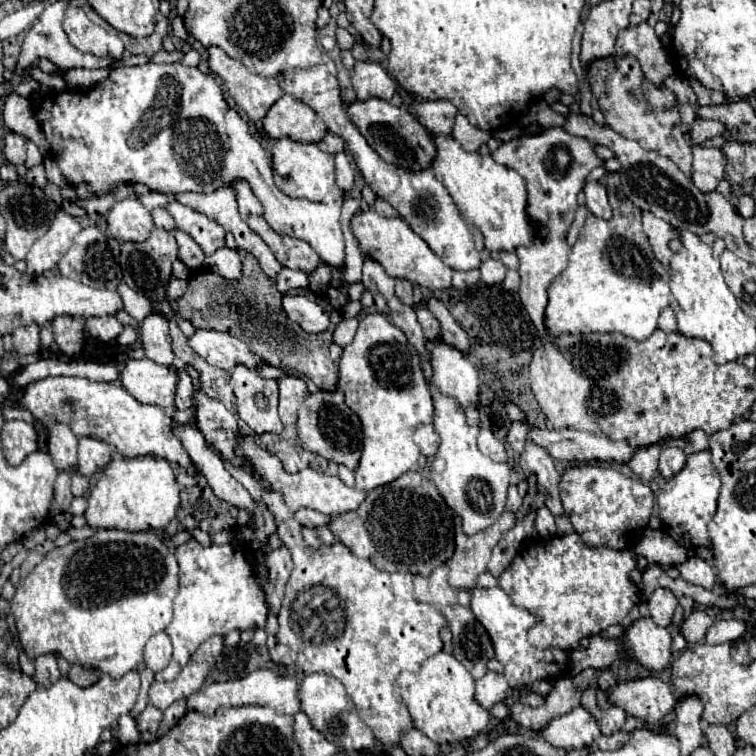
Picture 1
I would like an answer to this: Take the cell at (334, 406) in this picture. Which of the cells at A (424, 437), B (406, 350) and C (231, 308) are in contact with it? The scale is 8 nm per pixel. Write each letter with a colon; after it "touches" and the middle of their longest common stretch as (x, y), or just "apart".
A: apart
B: touches (359, 421)
C: touches (328, 390)

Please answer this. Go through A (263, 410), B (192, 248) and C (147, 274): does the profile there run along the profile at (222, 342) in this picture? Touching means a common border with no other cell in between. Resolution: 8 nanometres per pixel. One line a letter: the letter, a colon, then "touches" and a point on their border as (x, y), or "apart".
A: touches (244, 366)
B: apart
C: apart

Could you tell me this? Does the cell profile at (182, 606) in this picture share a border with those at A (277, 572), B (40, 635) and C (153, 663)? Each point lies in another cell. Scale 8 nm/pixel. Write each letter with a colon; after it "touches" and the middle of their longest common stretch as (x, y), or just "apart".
A: touches (264, 601)
B: touches (176, 589)
C: touches (171, 654)

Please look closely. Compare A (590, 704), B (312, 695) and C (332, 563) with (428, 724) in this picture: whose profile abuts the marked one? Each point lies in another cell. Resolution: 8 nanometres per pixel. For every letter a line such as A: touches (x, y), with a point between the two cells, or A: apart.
A: apart
B: apart
C: touches (410, 671)

